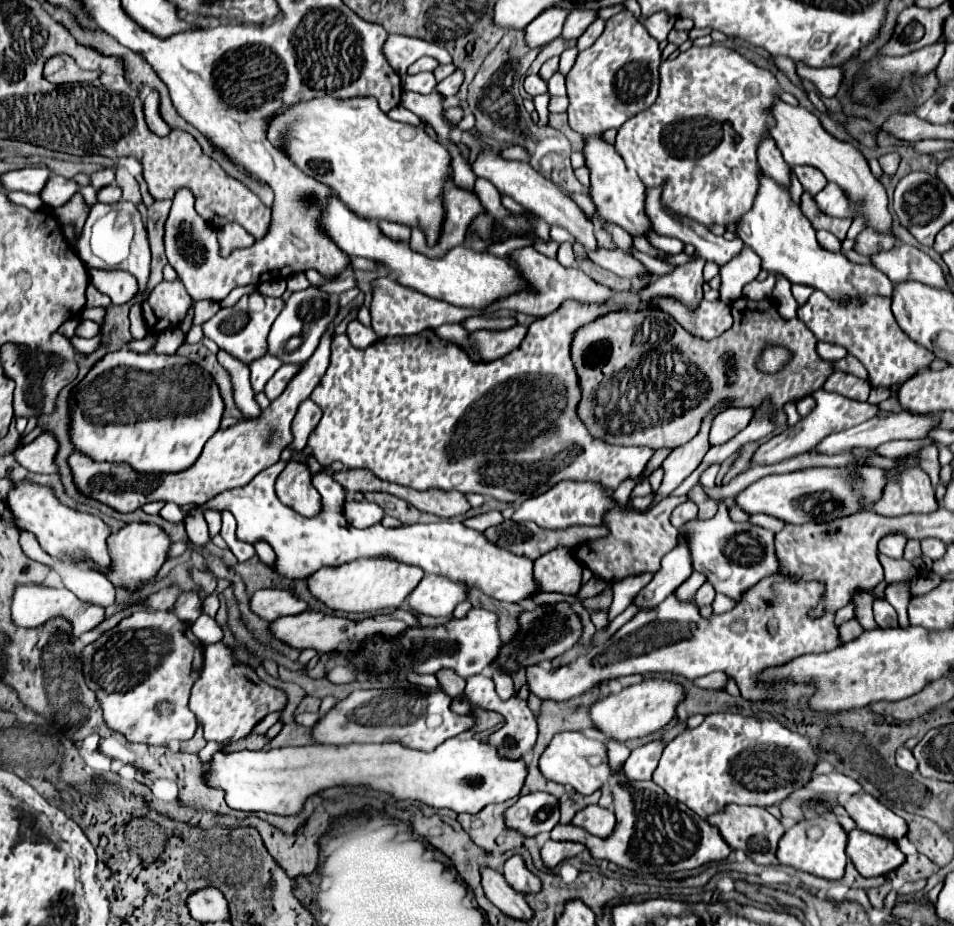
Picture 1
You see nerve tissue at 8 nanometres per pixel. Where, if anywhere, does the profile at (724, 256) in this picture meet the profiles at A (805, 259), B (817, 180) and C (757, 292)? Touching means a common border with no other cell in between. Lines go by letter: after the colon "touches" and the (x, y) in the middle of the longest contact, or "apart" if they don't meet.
A: touches (741, 240)
B: apart
C: apart

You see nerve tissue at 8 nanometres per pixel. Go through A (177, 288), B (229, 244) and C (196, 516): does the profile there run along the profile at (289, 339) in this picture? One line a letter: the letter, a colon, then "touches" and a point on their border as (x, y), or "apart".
A: apart
B: apart
C: apart

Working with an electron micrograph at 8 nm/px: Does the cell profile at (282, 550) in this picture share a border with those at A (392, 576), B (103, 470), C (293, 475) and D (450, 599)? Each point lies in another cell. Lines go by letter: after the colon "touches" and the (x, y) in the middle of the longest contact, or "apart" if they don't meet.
A: touches (370, 556)
B: touches (241, 487)
C: touches (292, 508)
D: touches (449, 578)

